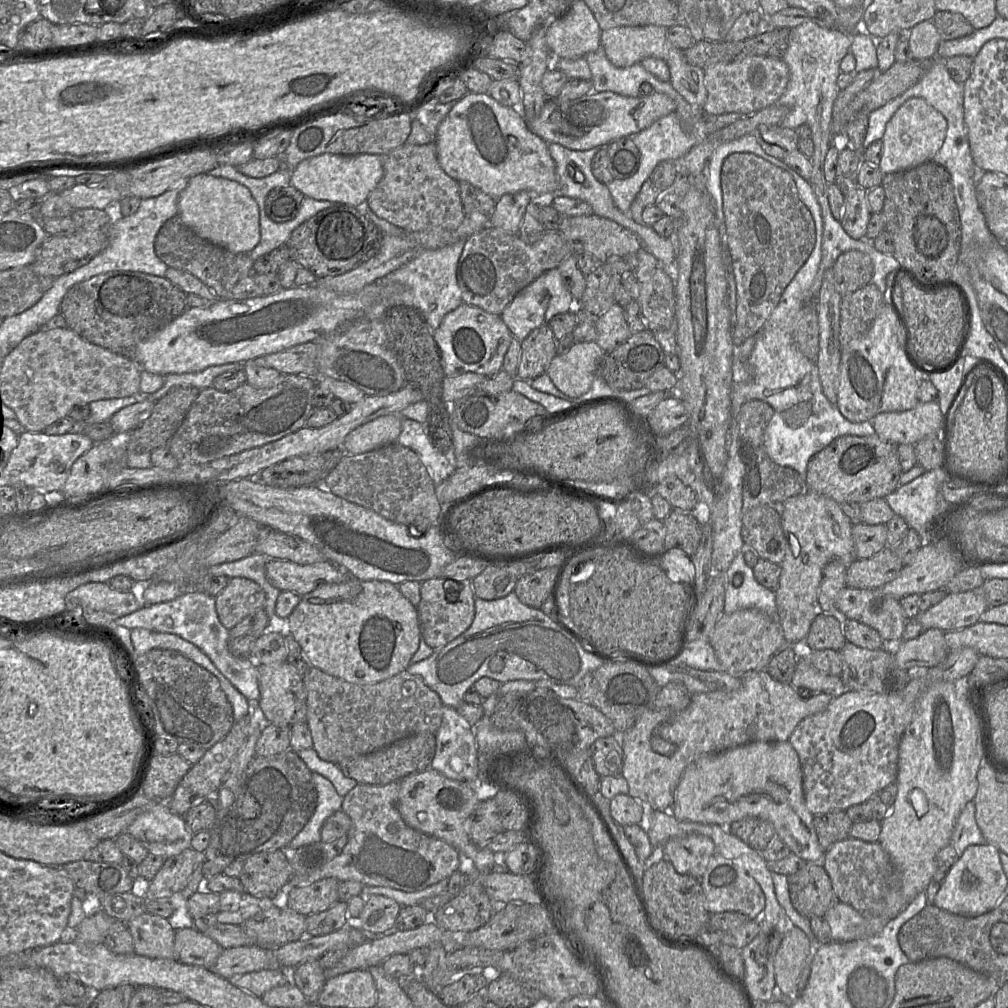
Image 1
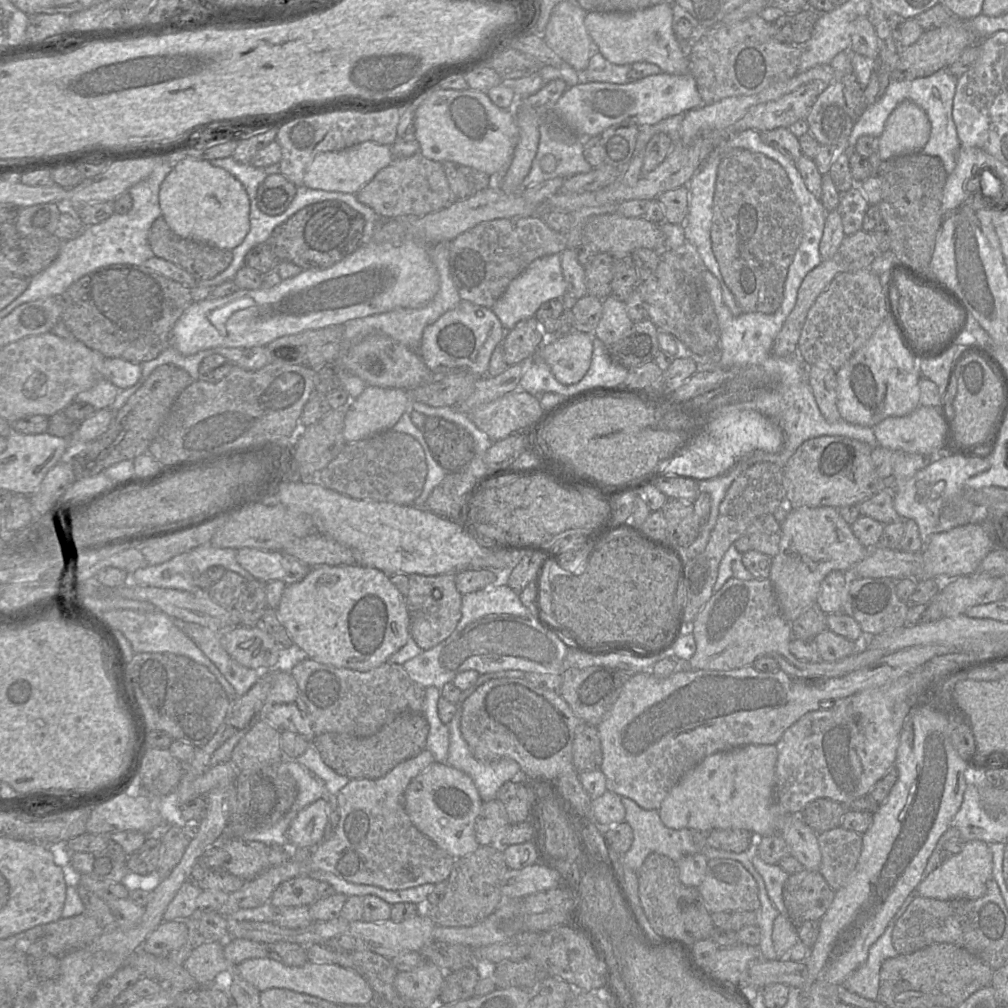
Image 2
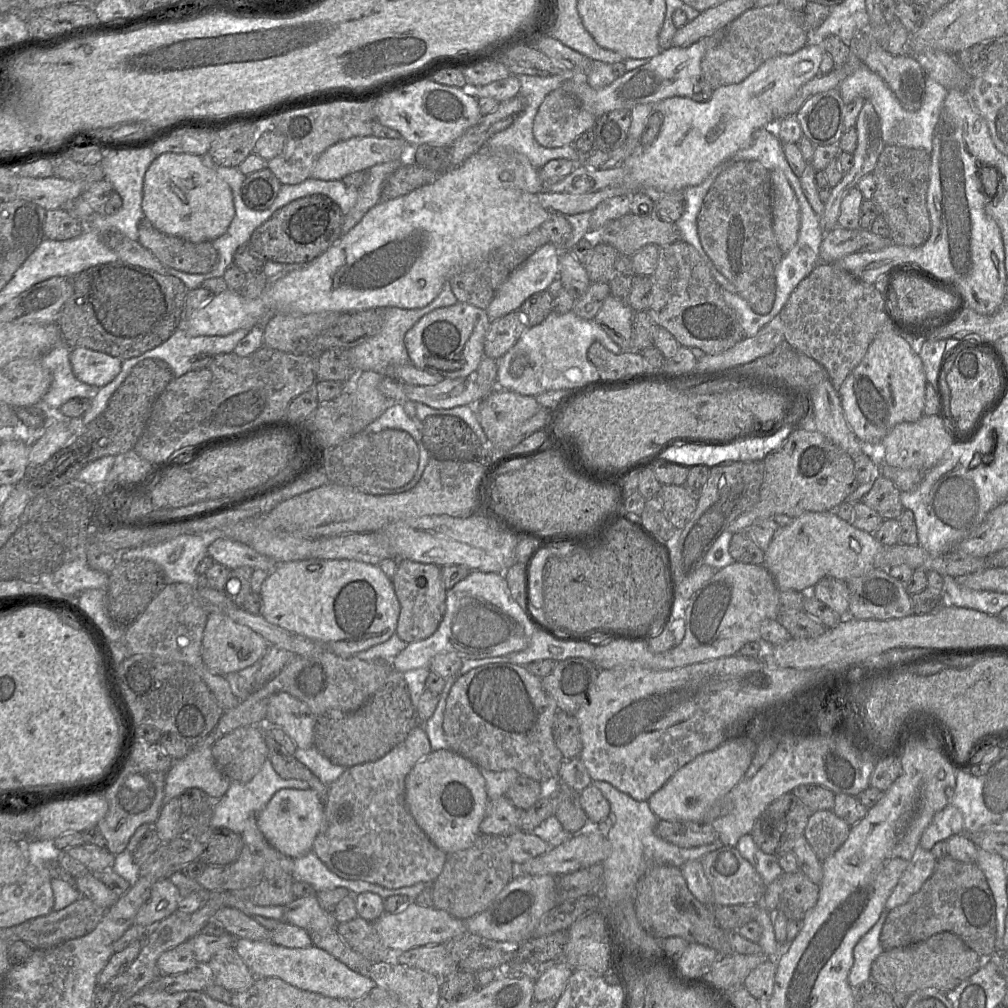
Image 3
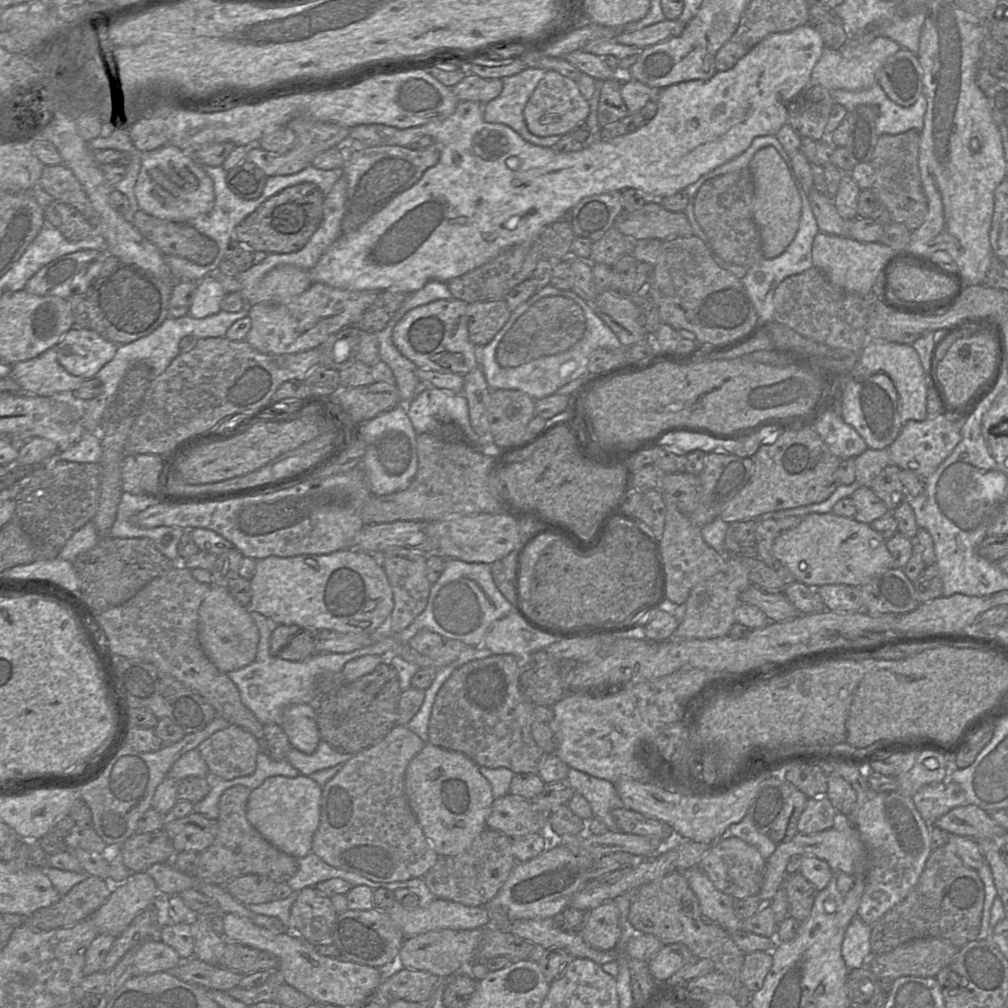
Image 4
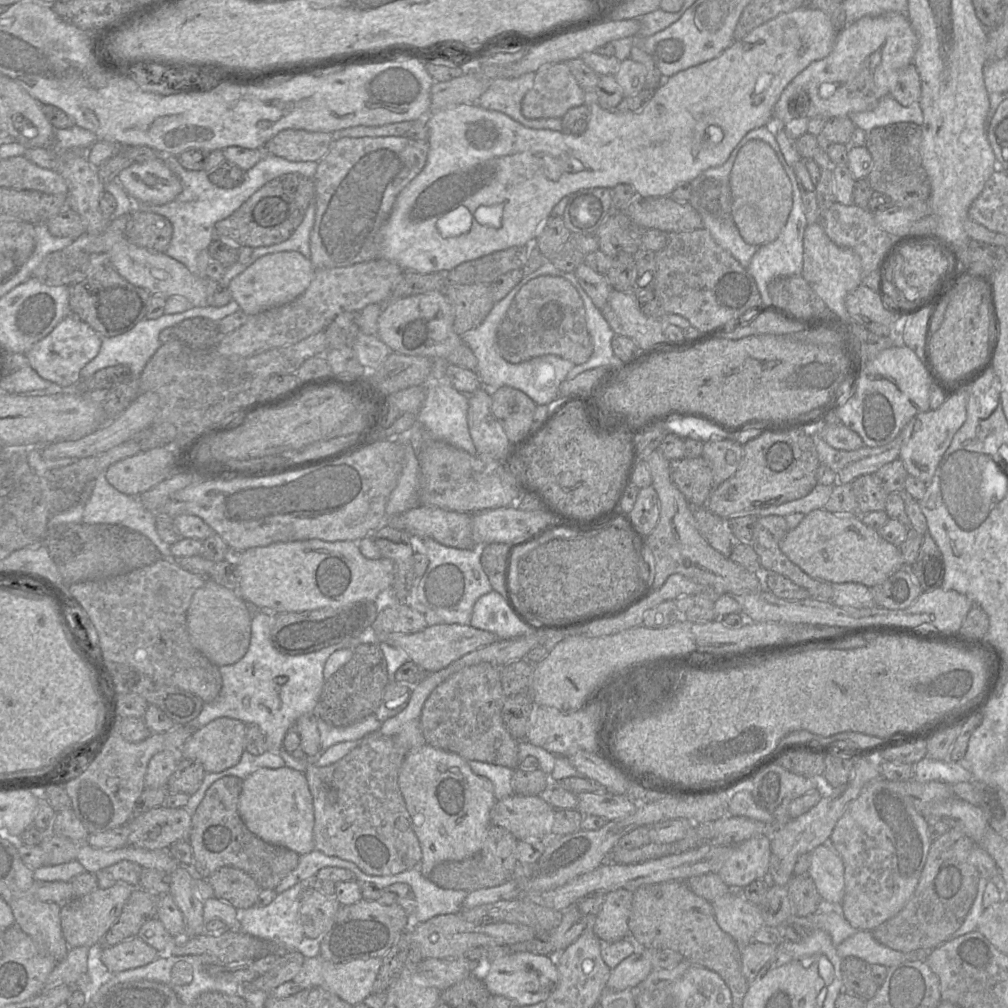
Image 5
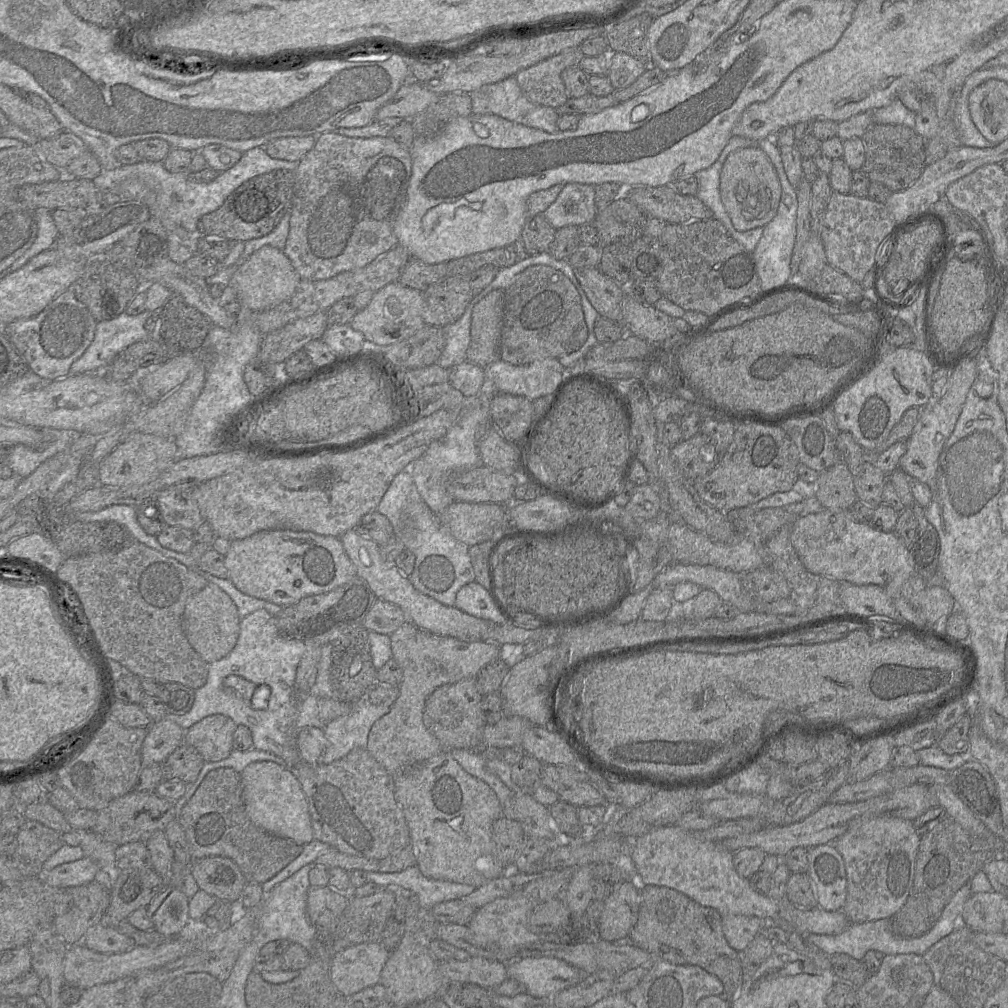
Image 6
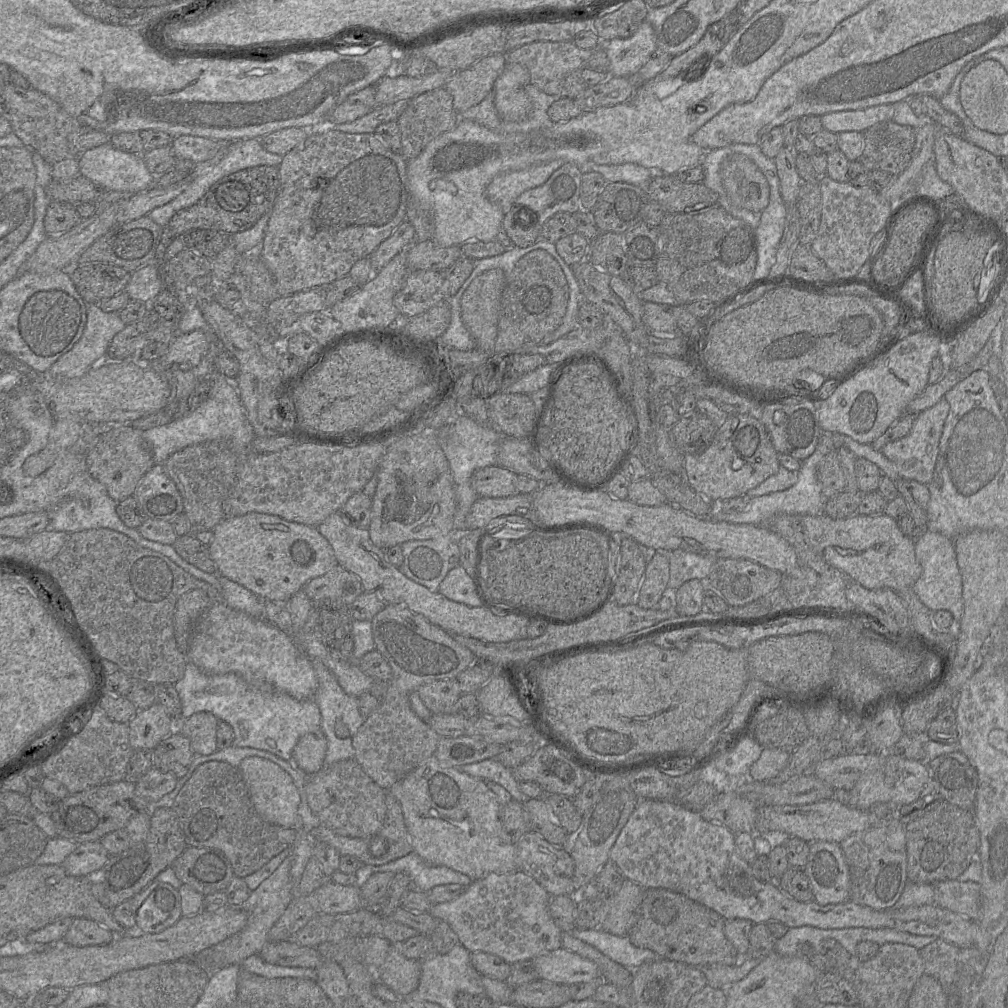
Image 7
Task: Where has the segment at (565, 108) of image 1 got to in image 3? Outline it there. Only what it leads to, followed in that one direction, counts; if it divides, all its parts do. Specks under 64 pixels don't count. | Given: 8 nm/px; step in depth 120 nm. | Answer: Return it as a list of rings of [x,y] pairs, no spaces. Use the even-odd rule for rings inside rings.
[[[708,36],[687,47],[673,45],[663,49],[644,65],[627,71],[610,85],[600,89],[594,89],[588,83],[575,83],[571,79],[565,80],[561,87],[574,96],[580,105],[595,118],[613,110],[631,110],[639,104],[653,104],[674,96],[687,97],[696,102],[706,102],[711,98],[713,90],[704,80],[701,61],[705,52],[715,44],[716,37]]]

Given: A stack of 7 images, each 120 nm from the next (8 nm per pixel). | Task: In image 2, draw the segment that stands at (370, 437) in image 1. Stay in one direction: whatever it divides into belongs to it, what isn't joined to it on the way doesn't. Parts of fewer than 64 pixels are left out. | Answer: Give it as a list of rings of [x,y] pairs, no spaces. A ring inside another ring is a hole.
[[[366,385],[363,392],[358,397],[351,399],[347,406],[343,422],[343,436],[346,443],[356,442],[382,431],[392,430],[405,411],[410,413],[411,403],[405,389]]]

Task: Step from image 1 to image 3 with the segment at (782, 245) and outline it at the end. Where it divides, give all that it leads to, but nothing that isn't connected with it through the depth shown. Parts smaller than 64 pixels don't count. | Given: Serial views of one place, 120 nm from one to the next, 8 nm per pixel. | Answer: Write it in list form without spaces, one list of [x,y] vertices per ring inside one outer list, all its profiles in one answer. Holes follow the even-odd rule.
[[[753,160],[735,161],[728,166],[706,194],[697,217],[697,228],[701,245],[717,270],[735,286],[754,312],[768,314],[776,297],[775,270],[785,255],[773,232],[770,171]]]

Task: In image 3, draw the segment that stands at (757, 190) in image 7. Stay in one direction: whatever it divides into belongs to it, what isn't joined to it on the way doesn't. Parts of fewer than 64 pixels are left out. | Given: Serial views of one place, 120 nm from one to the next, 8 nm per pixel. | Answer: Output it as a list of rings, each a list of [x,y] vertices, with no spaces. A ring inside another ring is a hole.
[[[771,170],[772,226],[784,254],[795,245],[800,229],[800,206],[795,192],[781,170]]]

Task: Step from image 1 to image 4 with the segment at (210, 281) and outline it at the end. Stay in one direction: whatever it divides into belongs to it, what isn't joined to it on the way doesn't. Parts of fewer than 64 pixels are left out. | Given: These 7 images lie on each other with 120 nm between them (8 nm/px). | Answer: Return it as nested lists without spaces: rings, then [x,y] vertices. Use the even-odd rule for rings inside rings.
[[[139,209],[134,215],[132,225],[164,256],[177,256],[207,266],[218,253],[216,243],[189,223],[162,220]]]

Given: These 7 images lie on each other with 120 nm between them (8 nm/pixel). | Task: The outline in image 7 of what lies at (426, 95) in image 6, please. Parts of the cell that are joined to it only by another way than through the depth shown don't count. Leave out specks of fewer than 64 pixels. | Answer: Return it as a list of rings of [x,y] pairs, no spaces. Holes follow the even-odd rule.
[[[374,84],[350,94],[330,112],[330,124],[354,121],[376,108]]]

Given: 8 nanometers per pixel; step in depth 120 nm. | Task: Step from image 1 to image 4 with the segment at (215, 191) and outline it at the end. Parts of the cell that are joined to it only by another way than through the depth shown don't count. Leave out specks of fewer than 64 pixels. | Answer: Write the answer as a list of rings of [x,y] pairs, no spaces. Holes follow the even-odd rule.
[[[166,144],[142,155],[141,168],[134,191],[142,211],[156,218],[177,223],[189,223],[197,216],[210,212],[215,205],[213,180],[188,152],[184,152],[172,144]]]

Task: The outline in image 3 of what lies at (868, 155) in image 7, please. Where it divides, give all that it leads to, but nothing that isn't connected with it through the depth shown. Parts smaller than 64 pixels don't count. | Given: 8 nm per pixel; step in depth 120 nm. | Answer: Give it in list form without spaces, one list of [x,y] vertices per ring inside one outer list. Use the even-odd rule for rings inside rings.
[[[884,146],[873,170],[876,189],[872,201],[890,229],[897,245],[917,247],[927,241],[931,231],[927,190],[931,165],[930,152],[920,148]]]

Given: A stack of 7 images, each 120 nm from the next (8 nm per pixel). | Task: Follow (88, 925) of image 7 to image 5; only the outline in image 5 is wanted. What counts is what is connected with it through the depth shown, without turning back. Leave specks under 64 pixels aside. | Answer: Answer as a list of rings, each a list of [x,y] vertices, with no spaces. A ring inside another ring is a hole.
[[[138,937],[131,938],[114,946],[99,945],[98,947],[93,948],[99,948],[101,961],[113,974],[145,966],[153,962],[160,955],[155,948],[152,948]]]

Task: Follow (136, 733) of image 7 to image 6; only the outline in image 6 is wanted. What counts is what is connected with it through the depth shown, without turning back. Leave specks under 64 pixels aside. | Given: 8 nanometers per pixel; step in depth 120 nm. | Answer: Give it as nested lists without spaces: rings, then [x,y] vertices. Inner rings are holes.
[[[163,718],[147,727],[142,744],[142,768],[152,764],[161,765],[167,757],[182,744],[184,730],[173,720]]]

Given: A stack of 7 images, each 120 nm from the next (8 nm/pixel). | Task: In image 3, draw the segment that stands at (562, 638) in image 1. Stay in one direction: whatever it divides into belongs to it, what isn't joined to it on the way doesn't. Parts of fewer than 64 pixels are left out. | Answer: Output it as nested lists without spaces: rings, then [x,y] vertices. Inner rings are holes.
[[[471,571],[465,579],[446,592],[446,611],[434,634],[425,640],[408,643],[406,648],[391,660],[391,664],[396,671],[404,673],[413,669],[428,668],[430,661],[442,653],[455,653],[462,660],[504,657],[526,649],[535,629],[538,630],[529,621],[526,612],[512,598],[504,574]]]

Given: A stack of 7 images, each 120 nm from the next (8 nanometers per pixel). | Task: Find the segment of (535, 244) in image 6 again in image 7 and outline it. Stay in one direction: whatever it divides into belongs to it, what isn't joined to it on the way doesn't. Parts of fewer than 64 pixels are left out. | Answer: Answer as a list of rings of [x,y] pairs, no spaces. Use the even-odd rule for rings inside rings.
[[[515,204],[505,213],[502,229],[516,247],[529,247],[542,237],[543,226],[537,214],[528,207]]]

